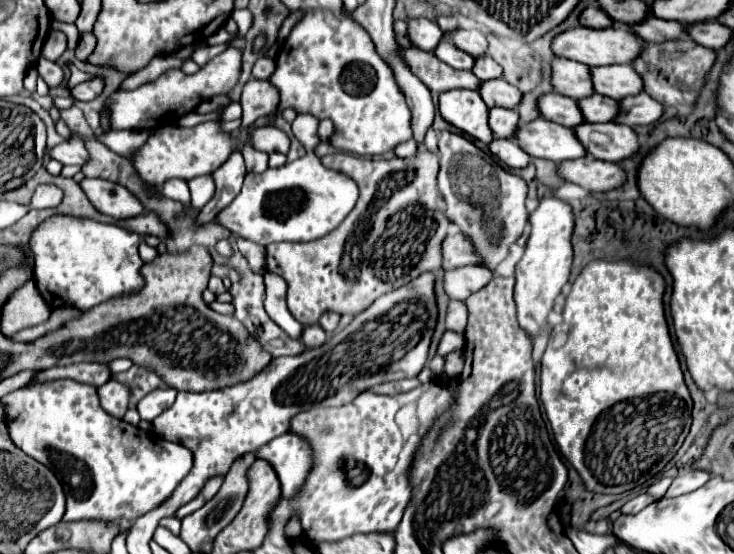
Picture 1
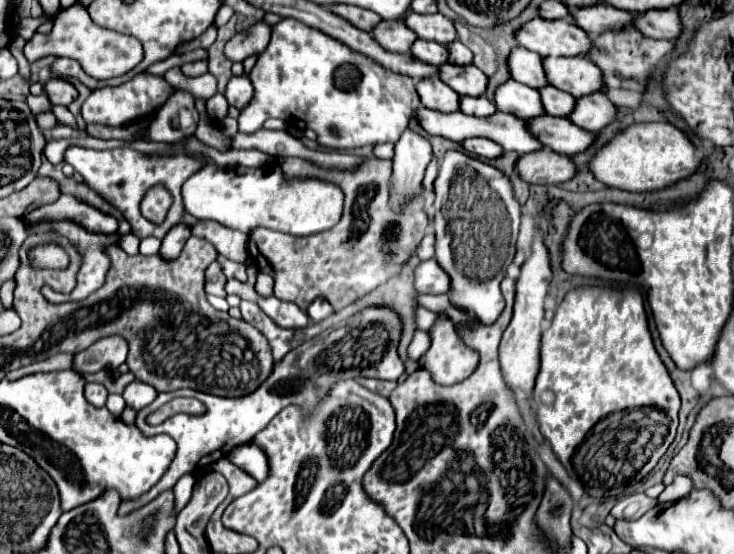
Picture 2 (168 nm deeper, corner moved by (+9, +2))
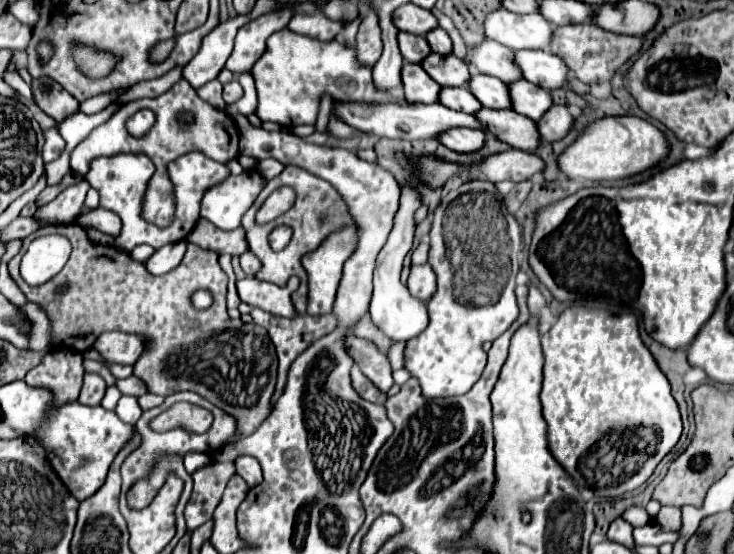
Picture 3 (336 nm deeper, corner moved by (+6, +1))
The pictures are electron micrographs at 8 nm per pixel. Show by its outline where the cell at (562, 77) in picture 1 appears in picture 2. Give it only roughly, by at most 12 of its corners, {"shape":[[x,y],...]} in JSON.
{"shape":[[517,47],[509,55],[511,77],[533,89],[547,87],[539,53]]}

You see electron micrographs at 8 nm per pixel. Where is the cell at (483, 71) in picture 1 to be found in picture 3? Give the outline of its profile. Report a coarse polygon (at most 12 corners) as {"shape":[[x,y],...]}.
{"shape":[[442,28],[430,30],[426,42],[432,52],[452,50],[448,34]]}

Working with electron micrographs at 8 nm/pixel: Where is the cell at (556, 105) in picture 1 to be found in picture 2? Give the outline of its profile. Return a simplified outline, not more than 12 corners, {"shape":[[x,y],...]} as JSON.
{"shape":[[513,79],[495,91],[499,111],[545,115],[539,91]]}

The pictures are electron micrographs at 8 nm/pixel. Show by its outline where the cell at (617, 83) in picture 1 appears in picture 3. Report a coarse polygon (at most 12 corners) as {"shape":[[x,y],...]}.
{"shape":[[518,50],[524,80],[562,88],[568,66],[546,50]]}

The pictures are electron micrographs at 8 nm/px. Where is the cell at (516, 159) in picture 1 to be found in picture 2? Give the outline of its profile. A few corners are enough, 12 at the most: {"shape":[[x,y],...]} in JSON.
{"shape":[[467,139],[463,147],[475,155],[495,159],[503,147],[487,139]]}

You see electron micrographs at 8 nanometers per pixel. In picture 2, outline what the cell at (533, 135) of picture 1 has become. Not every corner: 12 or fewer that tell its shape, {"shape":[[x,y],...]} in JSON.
{"shape":[[417,109],[421,127],[453,141],[487,137],[519,155],[543,149],[511,113],[469,117]]}

